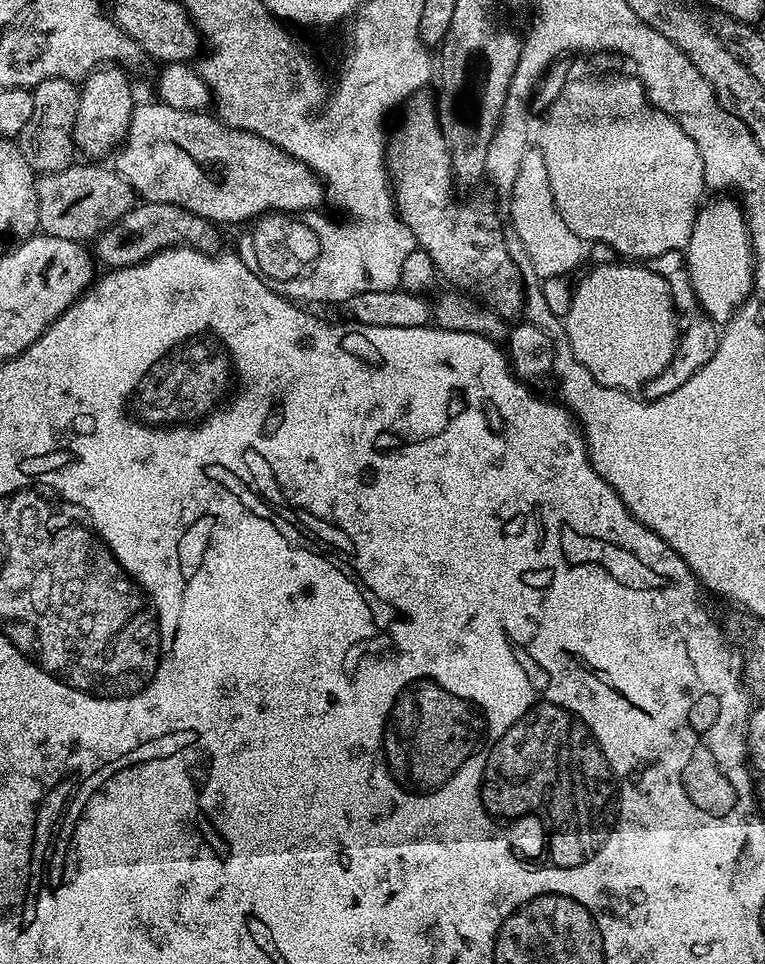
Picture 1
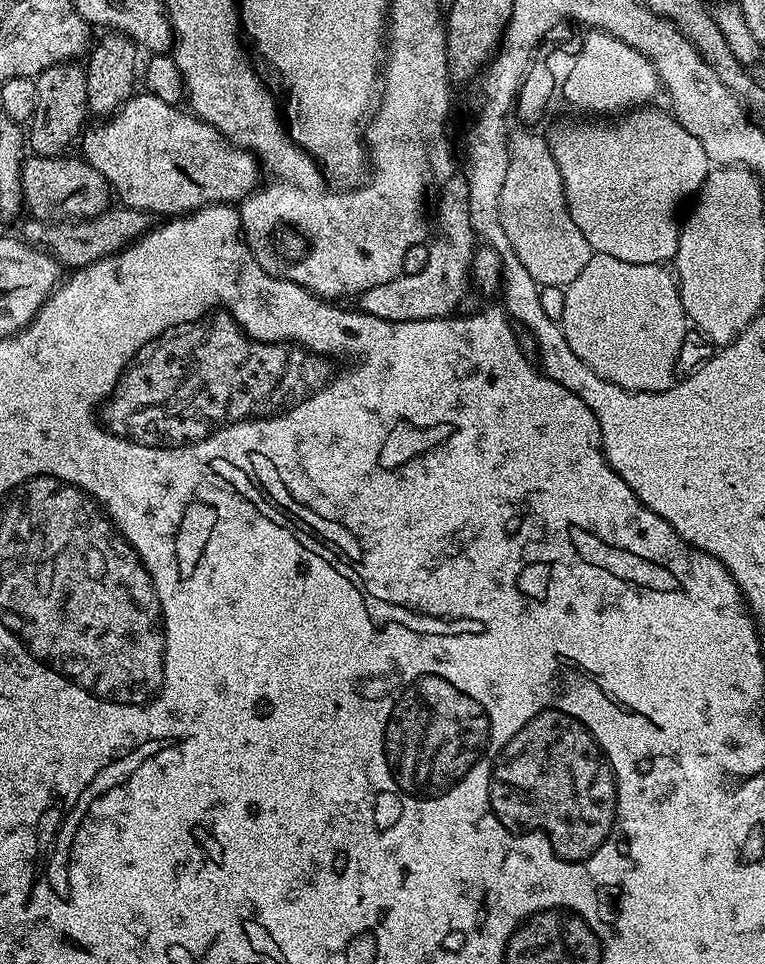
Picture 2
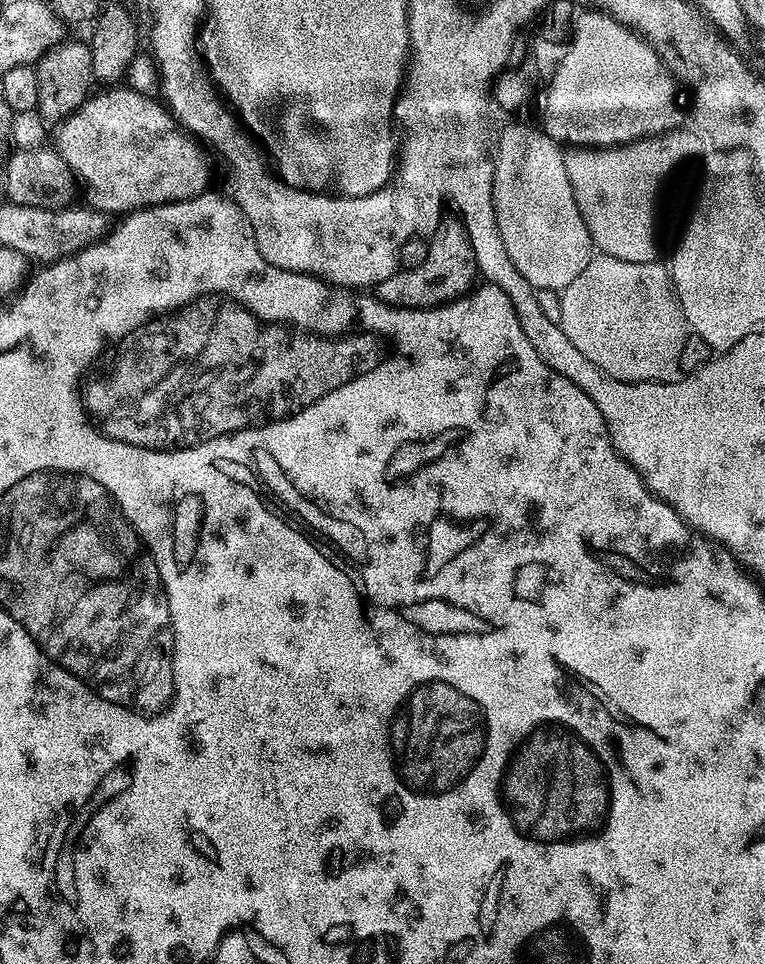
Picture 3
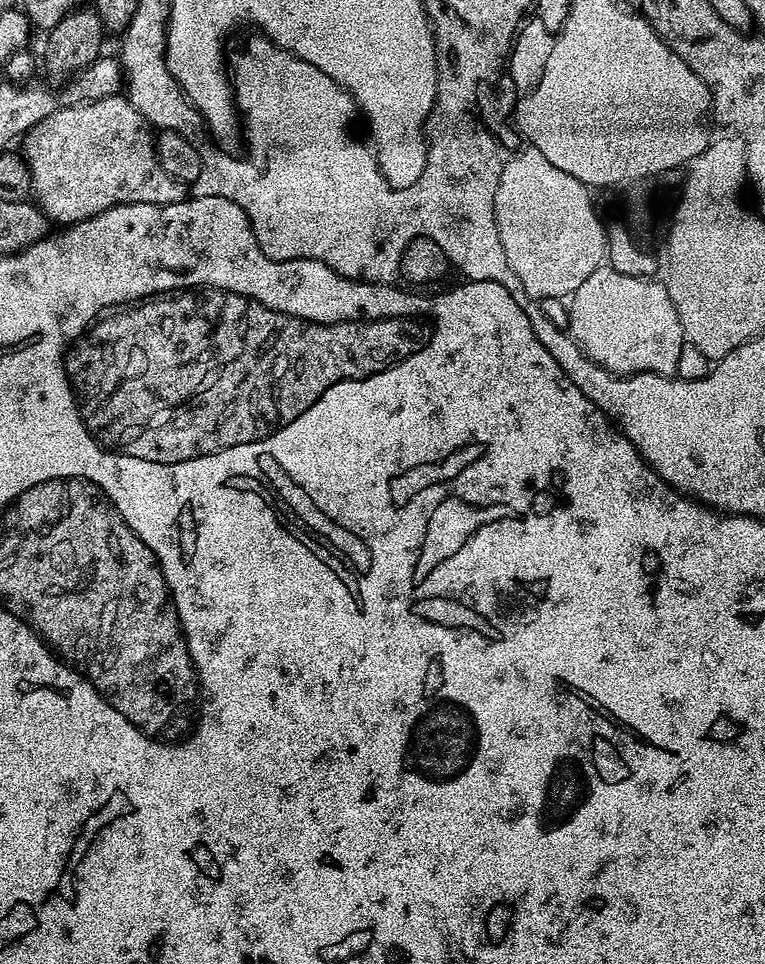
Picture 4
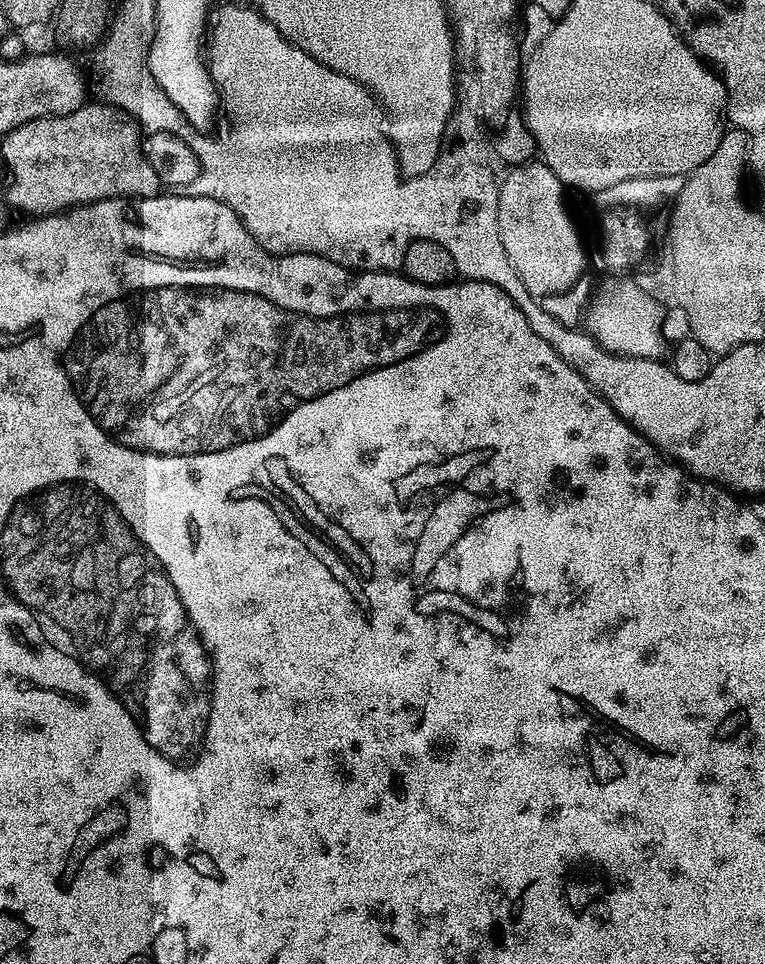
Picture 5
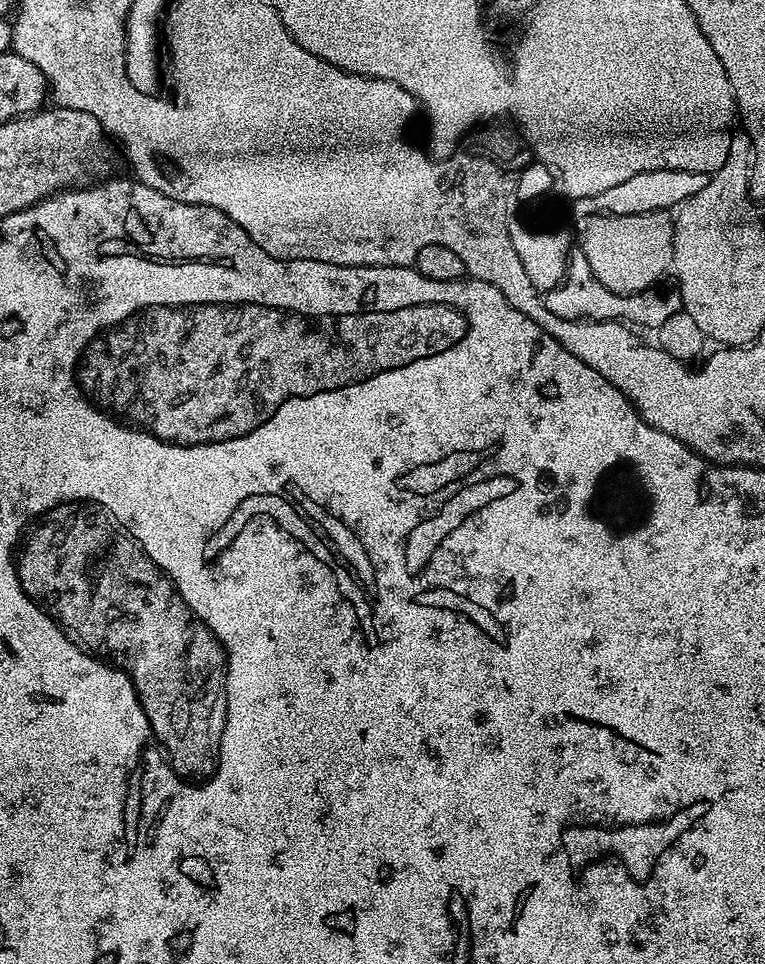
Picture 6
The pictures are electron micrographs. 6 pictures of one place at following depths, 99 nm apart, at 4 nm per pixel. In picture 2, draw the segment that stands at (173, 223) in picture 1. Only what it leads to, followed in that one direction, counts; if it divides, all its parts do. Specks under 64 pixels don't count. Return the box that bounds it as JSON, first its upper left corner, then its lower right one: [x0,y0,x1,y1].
[23,206,154,269]

